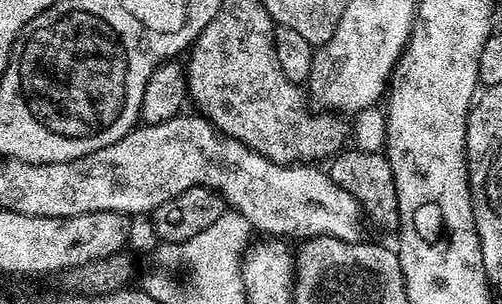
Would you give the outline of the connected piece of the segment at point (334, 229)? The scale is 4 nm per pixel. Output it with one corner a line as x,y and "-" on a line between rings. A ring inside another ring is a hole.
181,113
175,115
170,121
162,121
161,123
149,123
147,125
137,125
132,128
130,133
126,133
126,137
122,137
118,141
114,141
114,145
106,145
102,149
98,149
89,155
78,157
74,161
66,161
65,163
25,163
22,167
22,173
42,173
42,211
46,217
54,217
55,219
69,219
70,217
78,217
86,213
102,213
103,211
113,211
125,217
133,217
132,215
147,216
153,212
156,207
168,202
176,195
182,194
189,187
209,187
223,196
225,204
231,210
237,211
250,221
253,232
263,233
268,237
289,237
288,235
304,235
303,237
311,237
314,235
329,235
330,237
338,237
338,241
346,241
347,243
359,243
365,238
364,227
366,228
366,216
364,210
358,205
358,201
354,201
354,197
350,197
350,193
346,193
346,189
342,189
342,185
335,183
328,176
327,170
321,169
316,165
289,165
287,163
275,163
266,158
265,155
259,155
254,149
250,149
242,141
238,141
234,137
224,135
216,130
216,126
209,119
204,118
199,113

